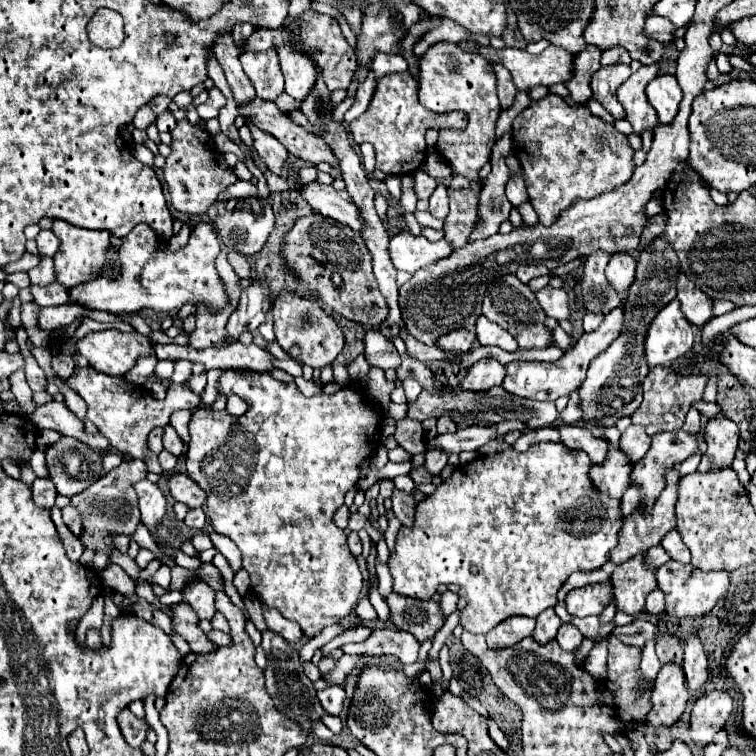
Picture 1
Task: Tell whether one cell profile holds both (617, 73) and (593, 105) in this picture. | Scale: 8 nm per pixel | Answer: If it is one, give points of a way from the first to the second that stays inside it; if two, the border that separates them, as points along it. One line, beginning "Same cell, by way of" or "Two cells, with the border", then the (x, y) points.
Two cells, with the border (593, 97), (616, 121)

